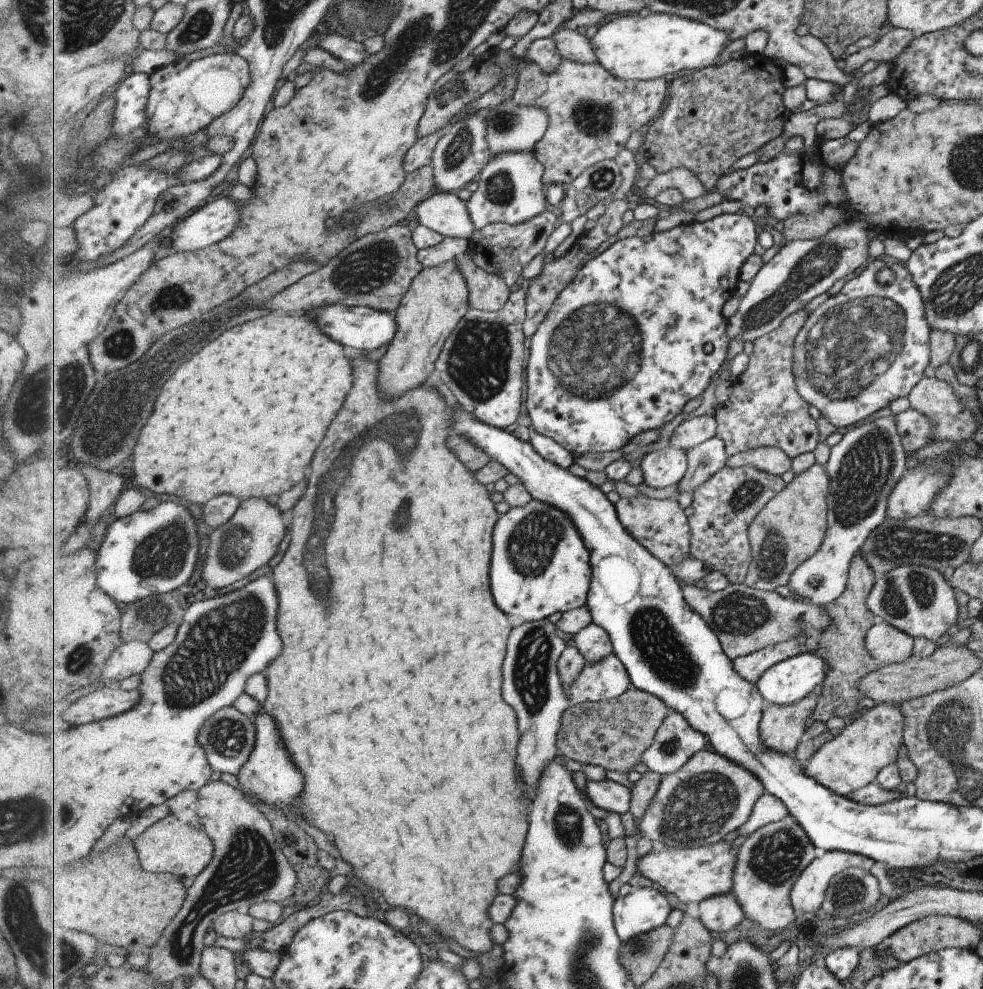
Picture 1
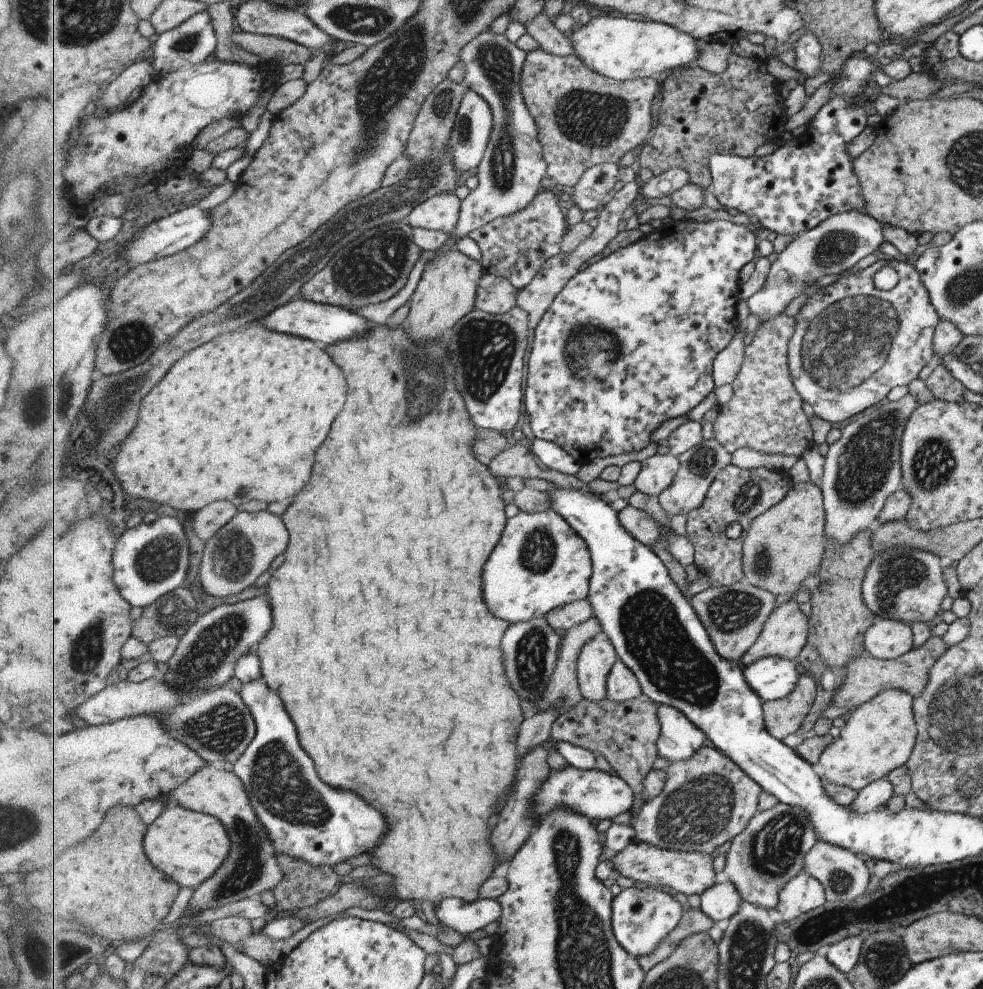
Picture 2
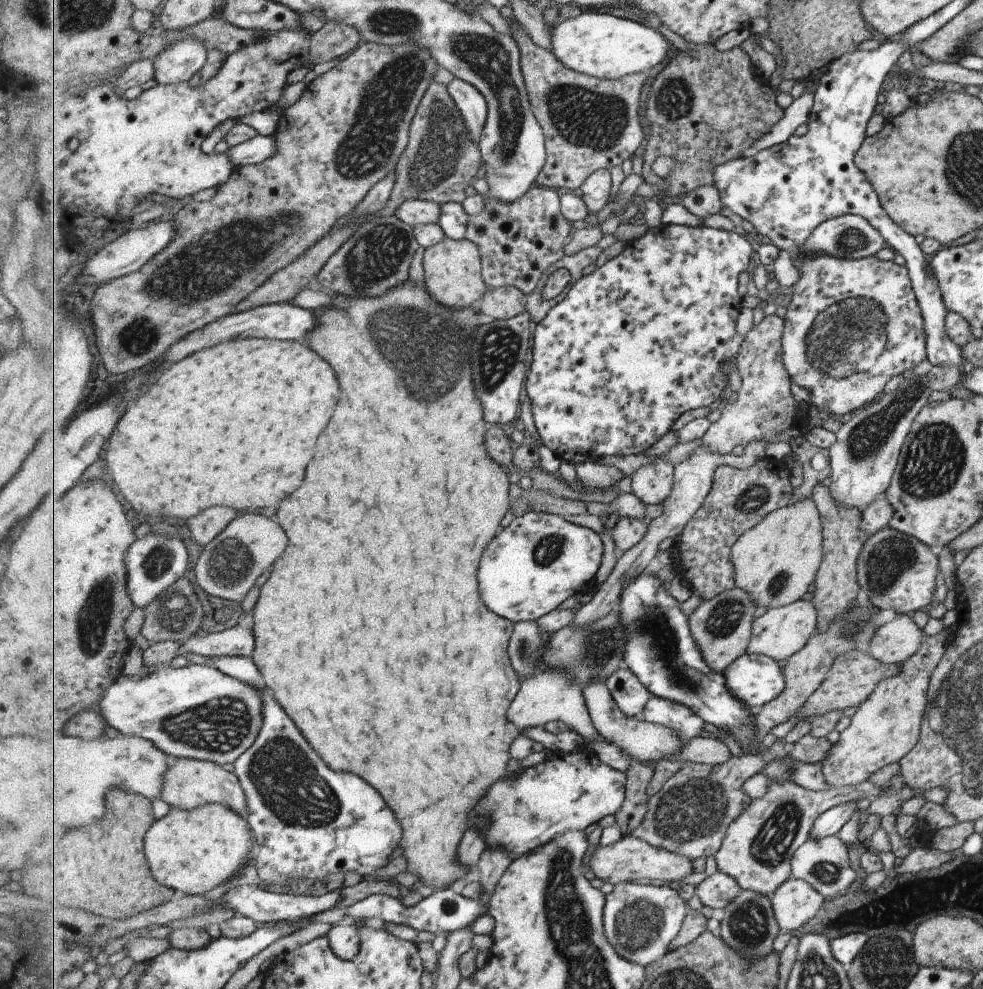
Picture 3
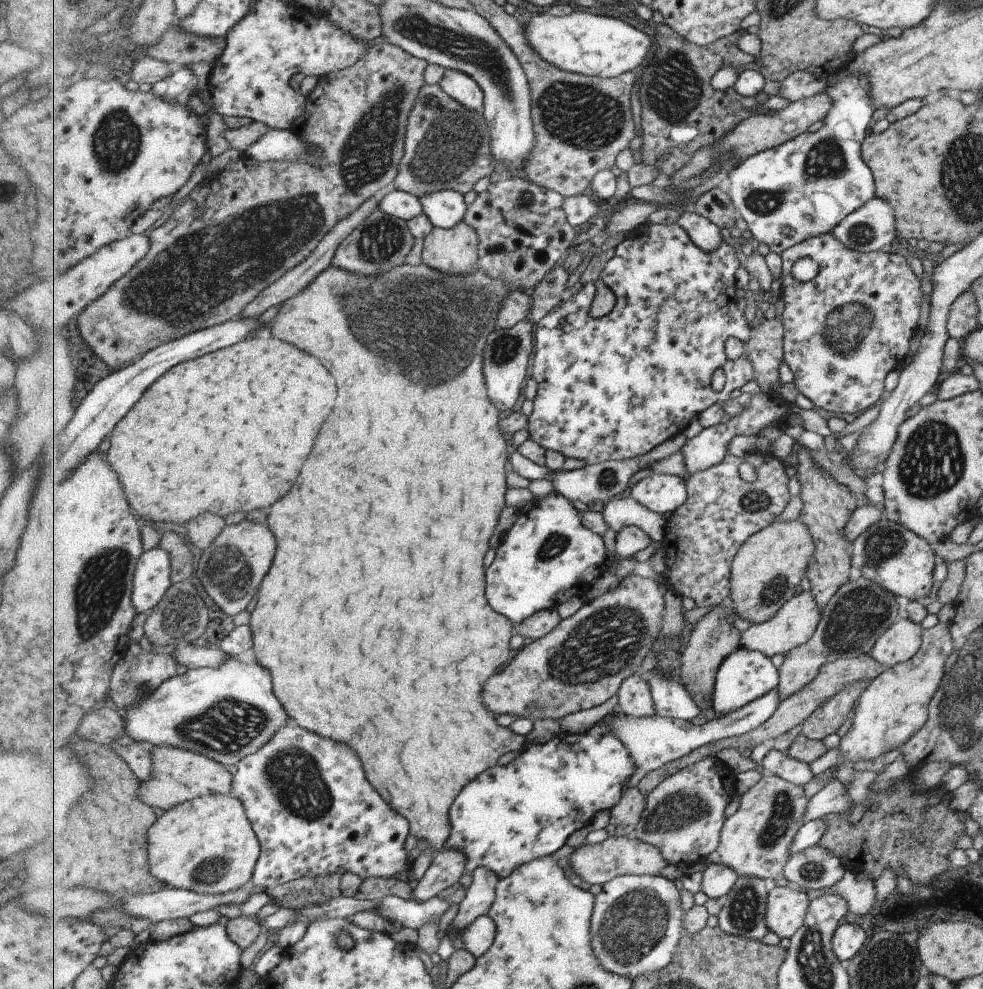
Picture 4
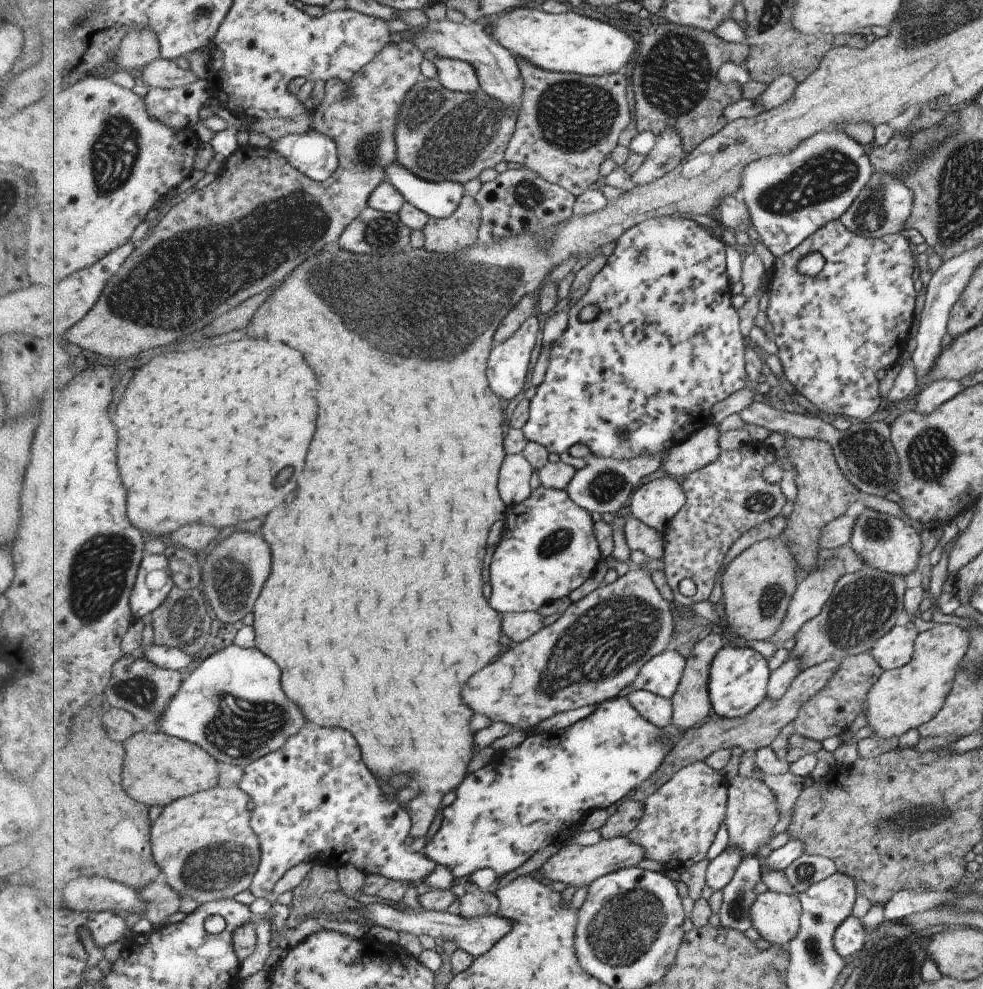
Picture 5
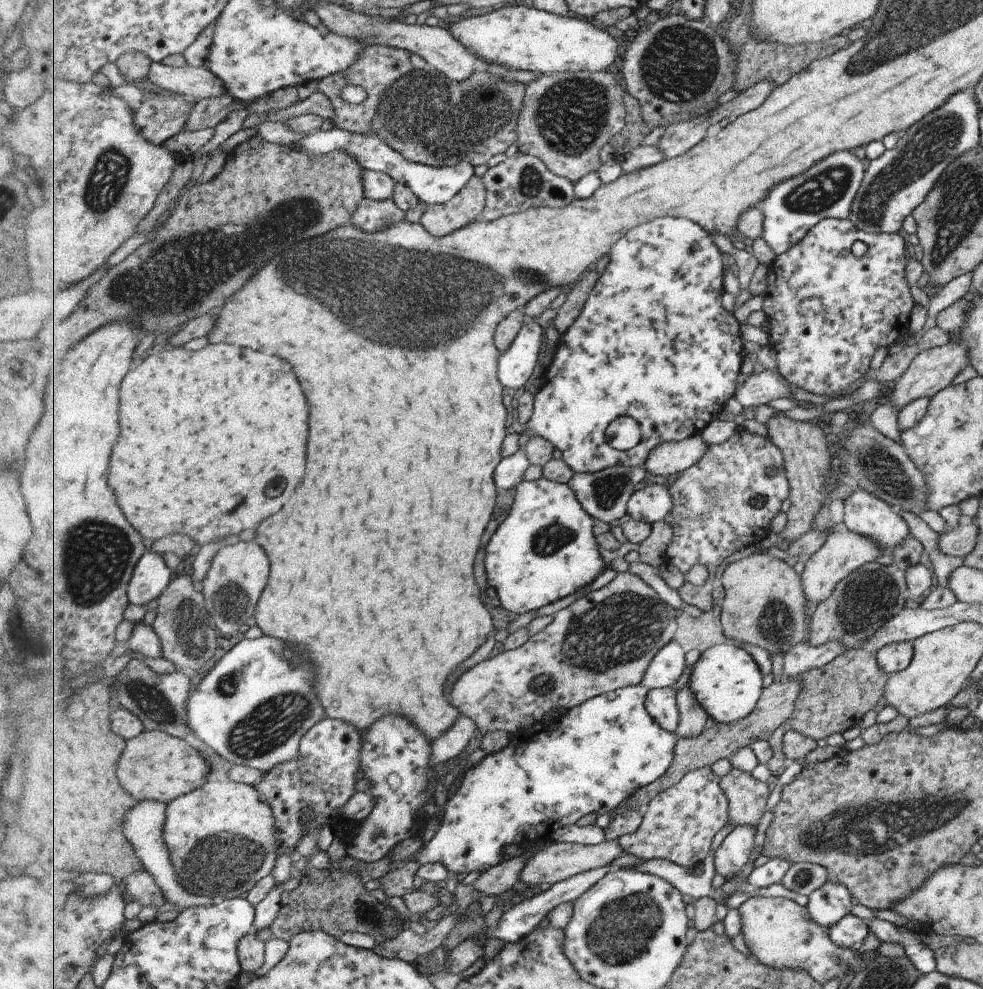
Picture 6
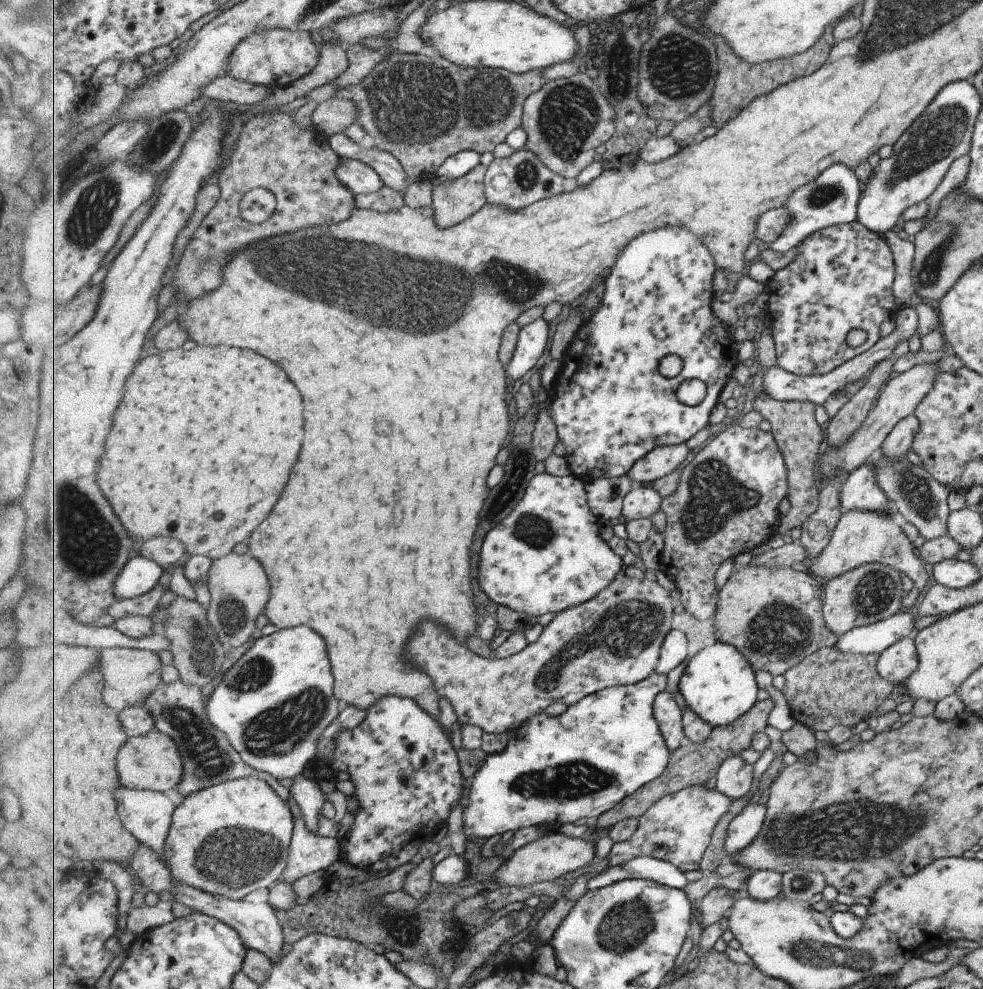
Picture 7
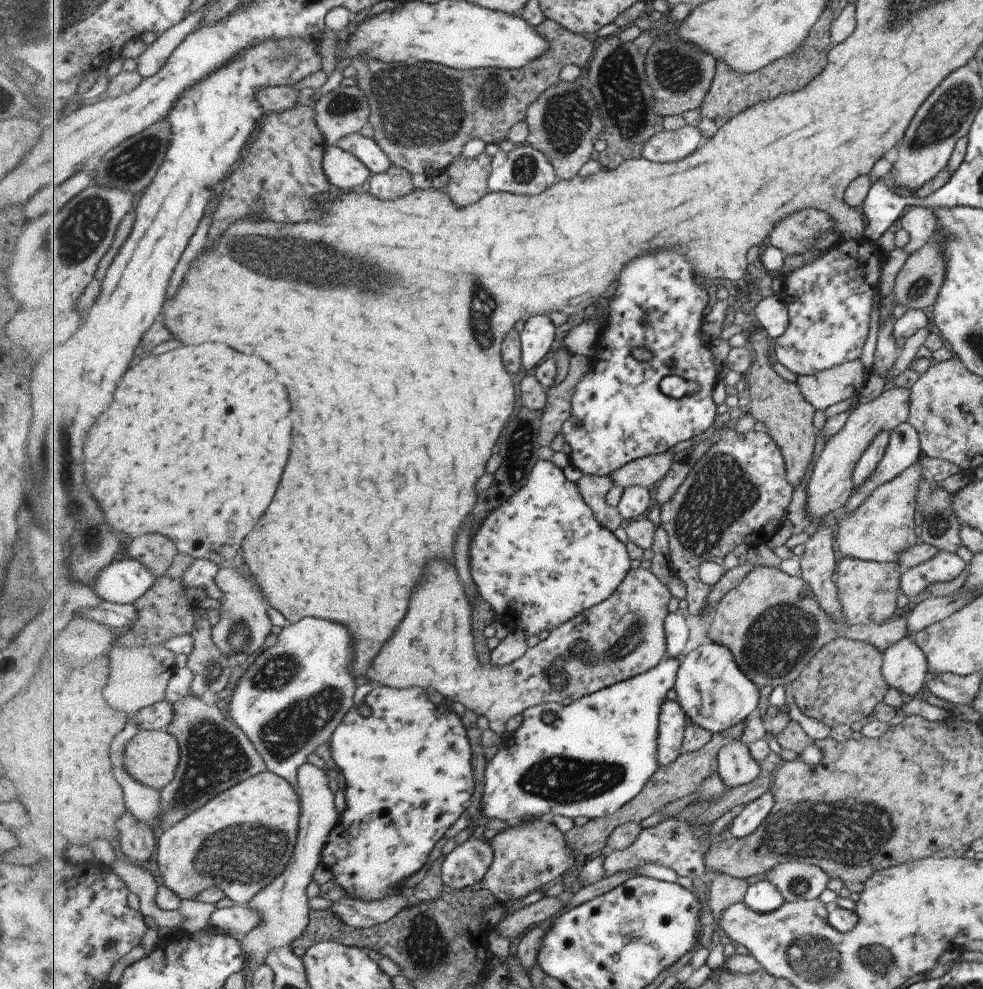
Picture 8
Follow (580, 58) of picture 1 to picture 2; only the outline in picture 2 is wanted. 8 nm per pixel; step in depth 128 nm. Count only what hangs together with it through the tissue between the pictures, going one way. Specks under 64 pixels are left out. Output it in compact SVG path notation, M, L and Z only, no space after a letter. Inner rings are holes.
M545 10L533 20L529 20L525 27L527 33L537 40L542 50L561 57L574 55L575 48L570 38L559 32L559 28L555 28L554 22L550 21Z

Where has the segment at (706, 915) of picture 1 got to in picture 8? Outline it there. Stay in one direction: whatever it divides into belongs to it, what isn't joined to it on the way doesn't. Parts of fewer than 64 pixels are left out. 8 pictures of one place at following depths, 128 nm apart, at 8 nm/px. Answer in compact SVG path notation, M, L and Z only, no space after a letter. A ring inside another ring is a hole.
M771 790L743 806L741 812L735 817L728 835L737 838L752 835L766 822L767 816L774 810L775 803L776 796Z

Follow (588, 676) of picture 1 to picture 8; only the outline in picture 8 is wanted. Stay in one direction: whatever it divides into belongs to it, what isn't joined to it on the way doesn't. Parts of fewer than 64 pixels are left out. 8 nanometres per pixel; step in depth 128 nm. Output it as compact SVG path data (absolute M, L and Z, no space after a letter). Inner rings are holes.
M665 701L660 712L658 734L658 763L667 768L682 754L687 730L687 714L680 702Z

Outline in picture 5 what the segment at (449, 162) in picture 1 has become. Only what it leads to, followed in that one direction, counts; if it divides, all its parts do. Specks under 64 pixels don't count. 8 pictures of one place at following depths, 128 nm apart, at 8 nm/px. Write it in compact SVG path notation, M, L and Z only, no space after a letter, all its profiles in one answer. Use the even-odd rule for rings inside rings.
M427 52L424 54L424 58L435 62L435 66L439 70L437 79L445 88L453 90L453 92L467 92L467 94L481 90L479 76L469 62L443 60L443 58L439 60L435 52Z

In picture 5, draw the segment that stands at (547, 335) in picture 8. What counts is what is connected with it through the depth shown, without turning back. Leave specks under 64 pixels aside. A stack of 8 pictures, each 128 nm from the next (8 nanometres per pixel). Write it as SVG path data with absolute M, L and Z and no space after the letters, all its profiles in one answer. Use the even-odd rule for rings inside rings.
M532 315L505 342L495 343L491 350L490 364L491 388L495 388L497 396L503 396L505 402L525 388L531 354L537 346L541 322Z

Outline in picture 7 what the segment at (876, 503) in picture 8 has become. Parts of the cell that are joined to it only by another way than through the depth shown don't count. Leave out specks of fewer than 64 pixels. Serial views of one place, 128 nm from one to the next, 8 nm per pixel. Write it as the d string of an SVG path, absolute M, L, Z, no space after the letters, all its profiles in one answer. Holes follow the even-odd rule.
M849 509L842 512L828 545L819 553L819 556L812 560L809 574L823 584L830 578L835 578L867 563L879 563L888 567L895 567L901 574L909 578L919 591L929 582L927 565L920 560L911 545L911 541L901 531L900 519L893 509L885 512Z

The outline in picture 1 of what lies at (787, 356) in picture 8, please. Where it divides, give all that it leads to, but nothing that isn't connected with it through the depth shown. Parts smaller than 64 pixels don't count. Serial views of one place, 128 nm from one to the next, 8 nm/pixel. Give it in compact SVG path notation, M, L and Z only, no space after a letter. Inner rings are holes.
M882 256L870 259L867 266L855 278L847 280L837 294L817 306L795 342L794 376L798 392L837 429L871 416L873 412L887 407L892 400L907 397L928 366L930 330L923 316L923 300L919 290L900 262L889 268L894 276L893 282L879 286L875 282L875 274L885 266L883 262Z

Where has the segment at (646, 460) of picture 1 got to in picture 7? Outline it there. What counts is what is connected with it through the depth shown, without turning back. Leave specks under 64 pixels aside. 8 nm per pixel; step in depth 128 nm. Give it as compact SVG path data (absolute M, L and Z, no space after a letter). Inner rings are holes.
M637 485L635 490L625 497L622 514L627 520L648 519L662 508L663 501L657 490Z

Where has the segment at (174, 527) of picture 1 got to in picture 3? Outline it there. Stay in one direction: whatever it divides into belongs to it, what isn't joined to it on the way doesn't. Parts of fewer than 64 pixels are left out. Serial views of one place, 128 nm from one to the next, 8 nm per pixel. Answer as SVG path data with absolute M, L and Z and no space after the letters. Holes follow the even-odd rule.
M149 534L135 540L125 556L127 564L128 592L135 607L145 609L159 598L165 590L177 584L187 570L187 546L180 536Z

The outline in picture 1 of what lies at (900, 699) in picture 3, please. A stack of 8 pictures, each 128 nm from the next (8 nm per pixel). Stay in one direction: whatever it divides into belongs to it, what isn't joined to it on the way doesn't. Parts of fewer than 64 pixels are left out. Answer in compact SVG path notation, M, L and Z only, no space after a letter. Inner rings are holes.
M877 703L877 706L863 710L853 722L846 723L834 738L828 738L811 760L803 763L807 776L817 784L831 790L841 797L849 797L851 792L874 783L881 768L894 764L903 755L901 734L903 733L903 716L894 704Z

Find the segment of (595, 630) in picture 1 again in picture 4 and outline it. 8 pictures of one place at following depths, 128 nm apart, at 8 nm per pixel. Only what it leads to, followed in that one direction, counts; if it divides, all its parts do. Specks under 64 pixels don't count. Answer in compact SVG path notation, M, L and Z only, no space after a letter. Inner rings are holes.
M779 688L770 690L765 696L754 700L741 710L732 712L730 715L722 715L720 718L708 721L704 725L692 724L685 719L675 717L662 717L661 715L653 715L652 717L632 717L625 716L623 712L619 715L611 712L614 720L612 721L612 729L614 733L627 745L631 756L638 764L638 770L635 771L633 779L628 783L629 787L637 787L638 784L651 772L660 769L662 766L680 759L682 756L700 749L706 744L736 737L750 730L761 726L764 722L773 716L780 706L781 696L779 696Z

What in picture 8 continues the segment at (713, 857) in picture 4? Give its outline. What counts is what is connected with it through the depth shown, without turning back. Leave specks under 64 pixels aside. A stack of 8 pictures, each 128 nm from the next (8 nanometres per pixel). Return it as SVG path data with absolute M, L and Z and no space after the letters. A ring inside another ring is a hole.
M743 740L735 741L719 750L718 772L732 788L753 782L759 776L759 762Z

